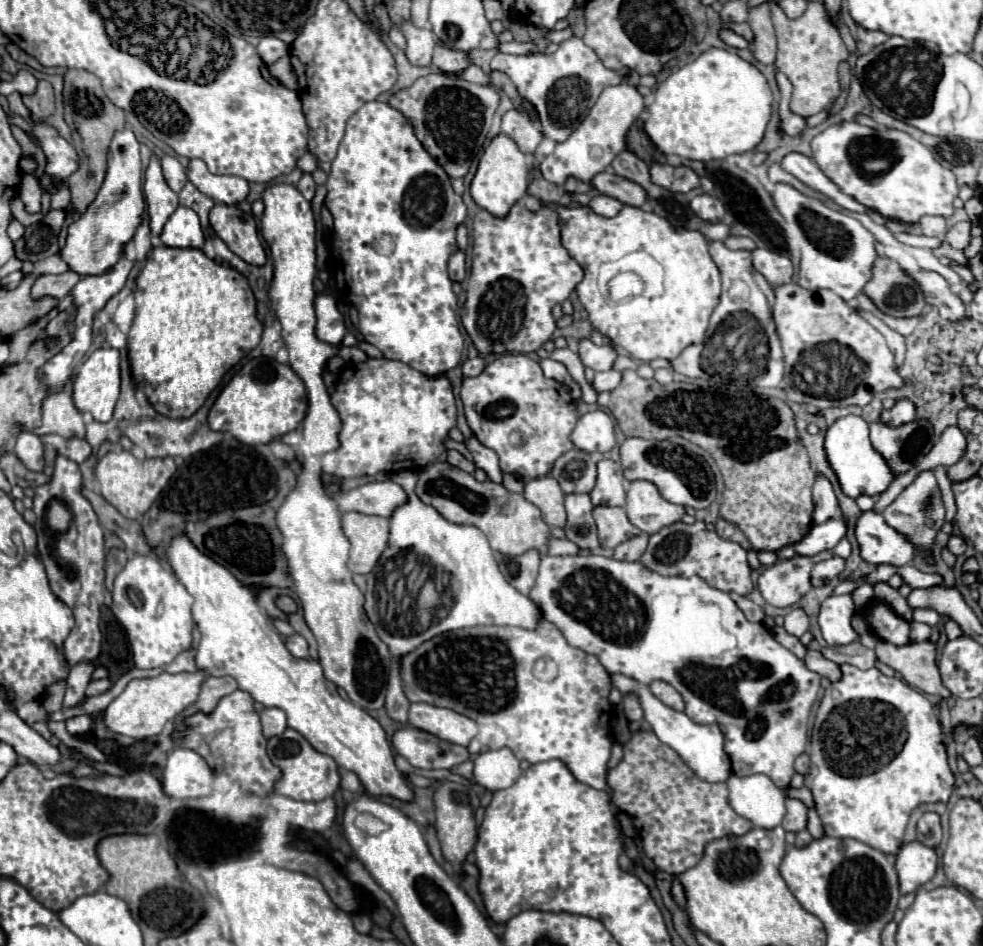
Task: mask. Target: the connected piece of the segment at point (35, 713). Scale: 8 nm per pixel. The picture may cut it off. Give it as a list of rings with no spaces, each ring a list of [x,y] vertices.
[[[25,702],[17,706],[17,714],[27,722],[27,724],[35,724],[35,722],[43,722],[47,718],[45,708],[41,706],[41,702]]]

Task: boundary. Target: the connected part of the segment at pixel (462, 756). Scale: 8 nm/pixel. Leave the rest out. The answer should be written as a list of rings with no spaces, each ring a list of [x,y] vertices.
[[[403,726],[395,730],[391,738],[391,746],[395,748],[397,754],[407,758],[411,766],[421,770],[435,770],[435,768],[449,770],[471,758],[467,748],[445,742],[413,726]]]

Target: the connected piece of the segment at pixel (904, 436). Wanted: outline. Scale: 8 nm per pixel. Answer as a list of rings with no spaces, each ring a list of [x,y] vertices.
[[[915,418],[897,428],[877,420],[871,424],[871,444],[899,476],[921,462],[925,452],[933,448],[935,434],[925,418]]]

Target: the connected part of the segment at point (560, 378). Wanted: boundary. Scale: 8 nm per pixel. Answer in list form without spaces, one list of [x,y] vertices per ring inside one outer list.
[[[543,358],[543,360],[539,360],[539,366],[541,366],[541,370],[545,372],[547,378],[553,378],[553,380],[557,380],[561,384],[567,384],[567,386],[573,382],[567,368],[561,362],[555,362],[551,358]]]

